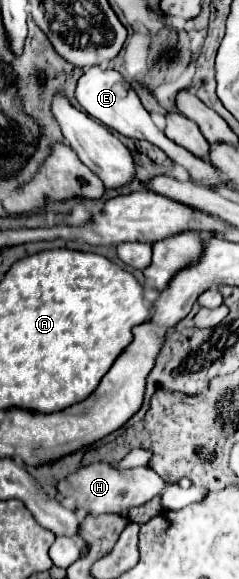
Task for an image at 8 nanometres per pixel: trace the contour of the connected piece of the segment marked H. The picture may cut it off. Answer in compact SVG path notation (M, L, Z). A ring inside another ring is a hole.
M93 464L87 468L79 468L73 476L61 480L57 484L57 490L61 496L71 496L77 500L77 508L89 512L89 514L125 514L131 506L141 506L147 500L161 496L161 504L165 510L179 510L193 502L193 488L183 490L179 486L165 484L151 468L139 466L131 470L115 470L115 464Z

